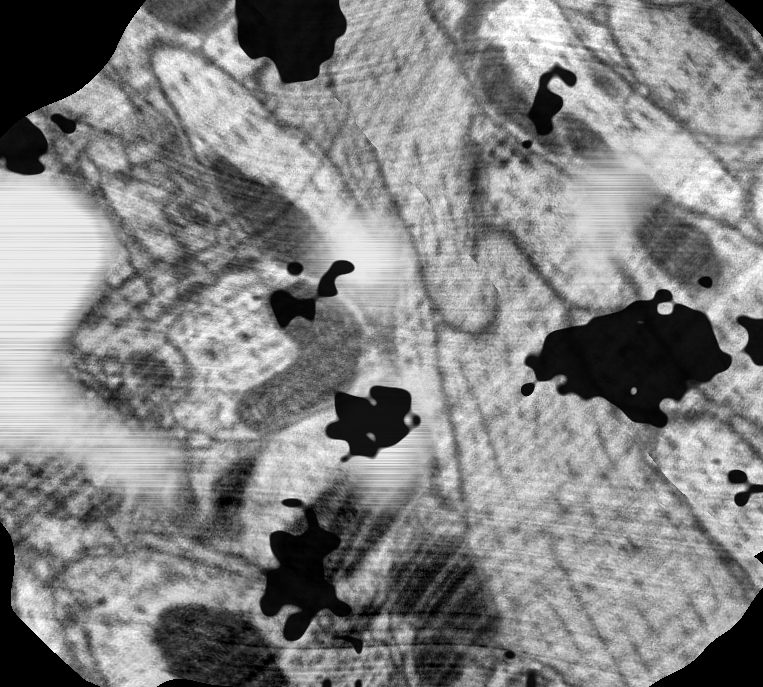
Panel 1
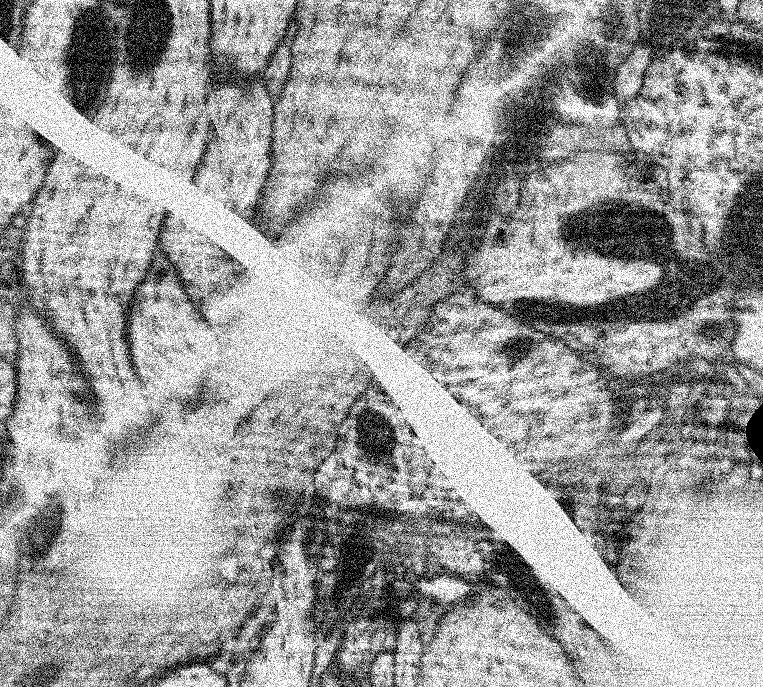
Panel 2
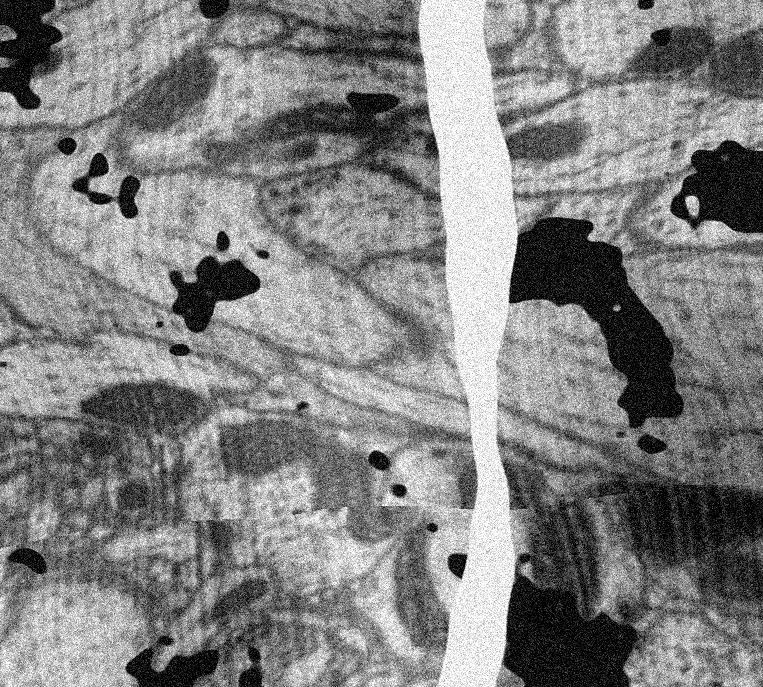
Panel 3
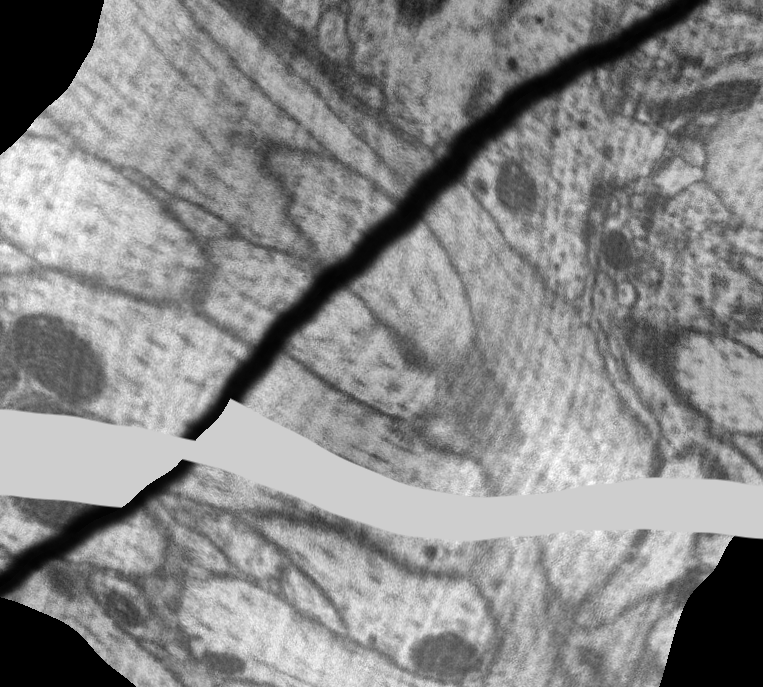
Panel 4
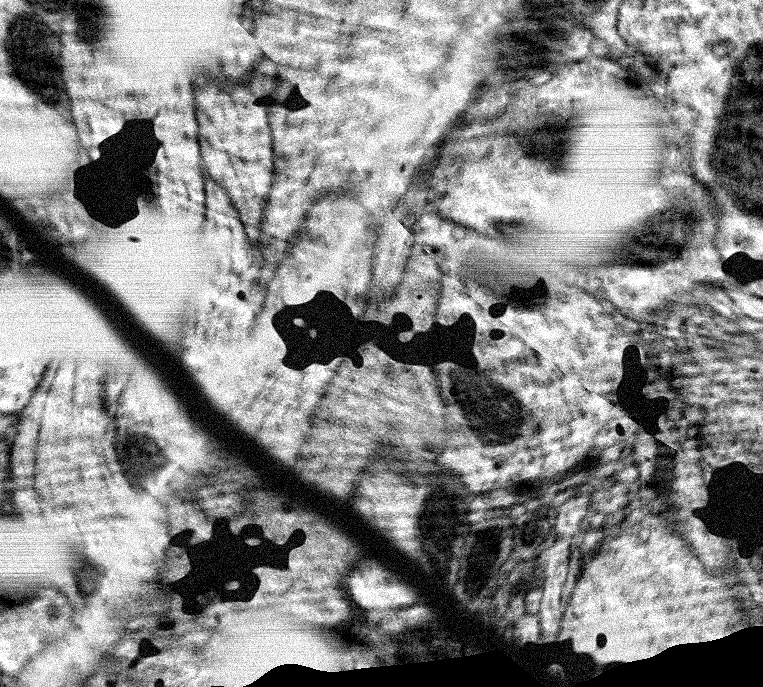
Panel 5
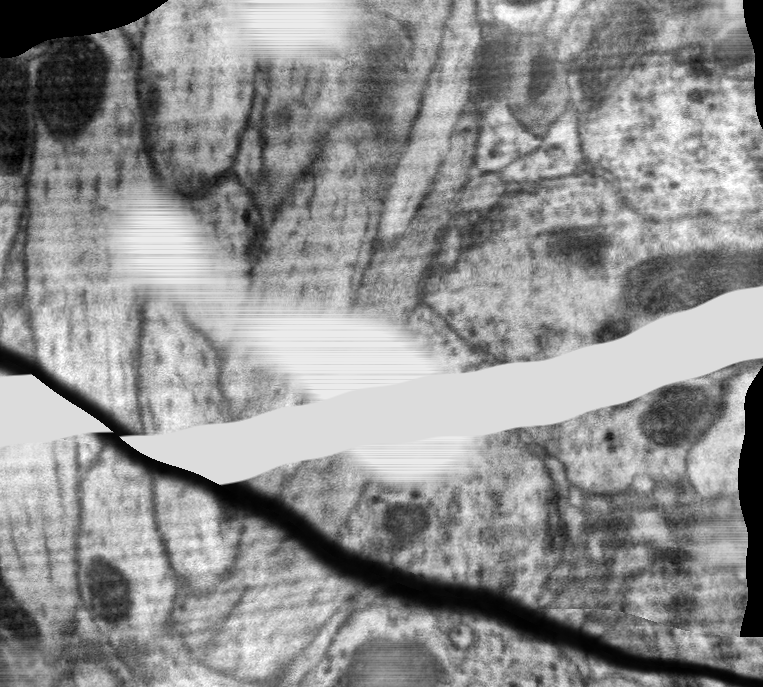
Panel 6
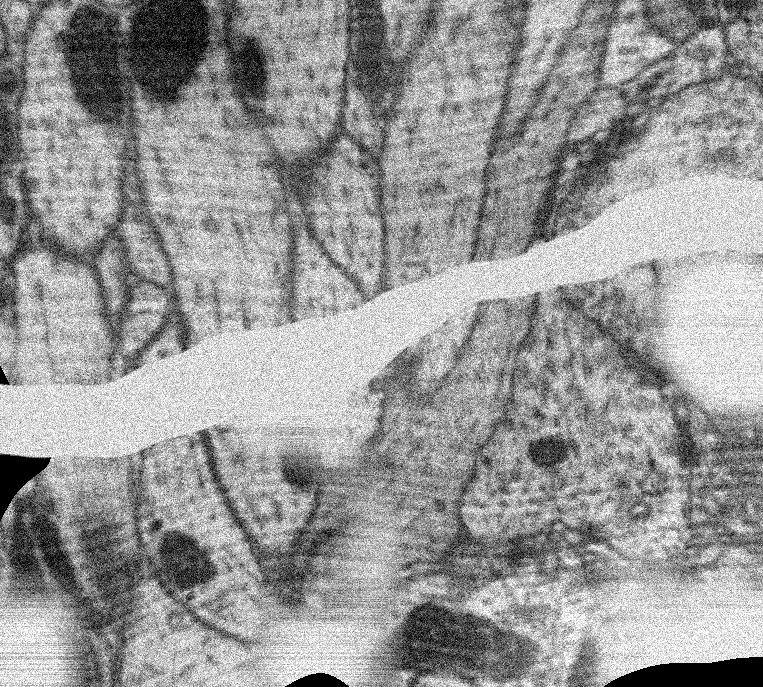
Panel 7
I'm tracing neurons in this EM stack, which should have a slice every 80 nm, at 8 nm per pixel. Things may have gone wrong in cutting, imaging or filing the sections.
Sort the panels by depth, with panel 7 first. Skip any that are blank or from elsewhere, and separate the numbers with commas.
7, 6, 4, 2, 5, 3, 1

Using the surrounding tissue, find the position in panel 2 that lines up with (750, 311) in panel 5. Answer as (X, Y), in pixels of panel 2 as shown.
(741, 377)

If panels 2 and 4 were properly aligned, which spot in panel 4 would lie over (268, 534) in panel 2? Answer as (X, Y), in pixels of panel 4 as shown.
(602, 360)

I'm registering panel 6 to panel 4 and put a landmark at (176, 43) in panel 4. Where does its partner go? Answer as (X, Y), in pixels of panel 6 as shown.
(404, 69)

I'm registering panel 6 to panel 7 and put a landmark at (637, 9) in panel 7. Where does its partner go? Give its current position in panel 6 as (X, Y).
(503, 103)

